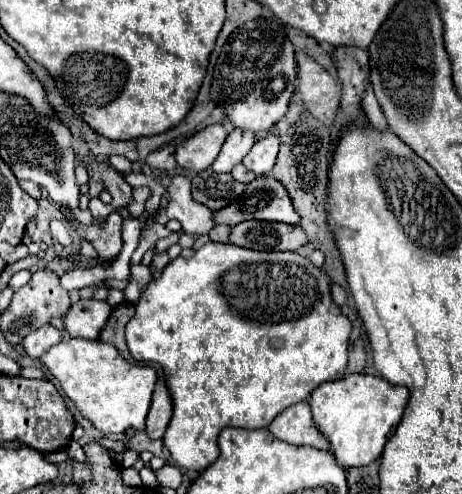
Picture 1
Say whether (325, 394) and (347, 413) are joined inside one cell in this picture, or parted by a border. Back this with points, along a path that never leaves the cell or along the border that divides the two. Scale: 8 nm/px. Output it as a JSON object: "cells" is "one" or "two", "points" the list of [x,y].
{"cells":"one","points":[[336,397]]}

